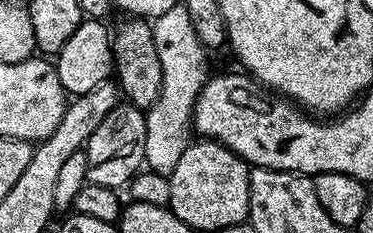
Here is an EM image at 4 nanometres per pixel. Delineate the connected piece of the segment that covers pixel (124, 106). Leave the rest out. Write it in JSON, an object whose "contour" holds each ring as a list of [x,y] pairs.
{"contour":[[[121,101],[99,121],[83,148],[88,182],[121,189],[137,174],[144,160],[144,137],[147,136],[145,114],[146,112],[134,103]]]}

